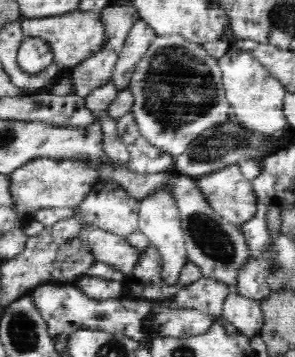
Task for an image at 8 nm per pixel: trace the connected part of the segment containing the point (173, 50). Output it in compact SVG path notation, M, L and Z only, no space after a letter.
M158 36L154 39L154 42L150 45L150 48L146 51L146 54L141 58L141 62L137 65L136 71L130 80L129 87L130 94L133 96L133 103L129 110L129 115L132 117L134 124L138 127L139 133L146 139L148 144L155 146L160 152L164 154L169 154L174 159L185 152L186 148L190 144L190 141L195 138L195 136L208 128L214 123L224 120L225 116L229 112L229 102L225 97L225 90L223 87L222 72L218 67L217 59L212 57L204 49L202 45L194 44L193 42L188 42L184 40L181 36Z

